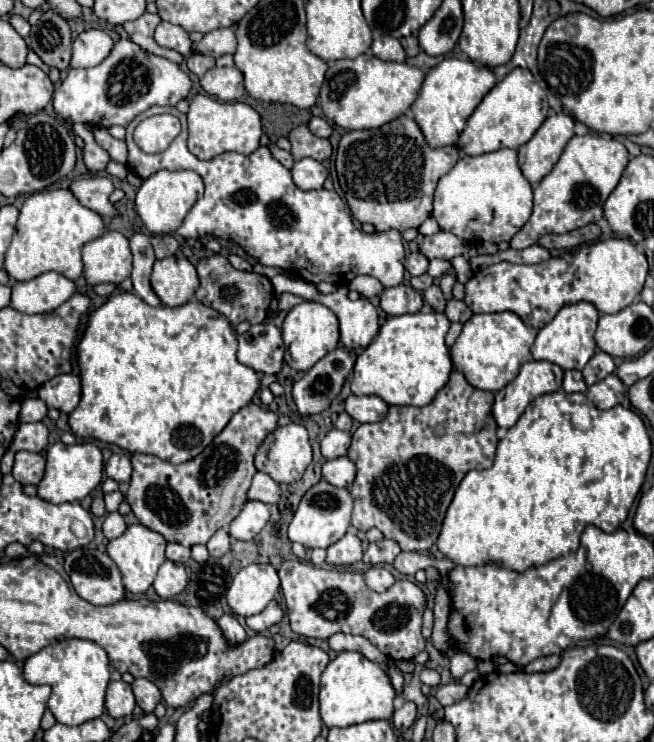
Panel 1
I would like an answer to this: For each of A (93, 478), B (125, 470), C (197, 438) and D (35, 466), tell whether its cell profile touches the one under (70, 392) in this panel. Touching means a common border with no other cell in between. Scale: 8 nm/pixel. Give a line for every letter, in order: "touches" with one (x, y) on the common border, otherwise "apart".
A: apart
B: apart
C: touches (80, 395)
D: apart

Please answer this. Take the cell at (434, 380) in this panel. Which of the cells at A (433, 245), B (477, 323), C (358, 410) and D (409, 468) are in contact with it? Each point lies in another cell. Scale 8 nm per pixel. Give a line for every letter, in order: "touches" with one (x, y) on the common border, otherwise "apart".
A: apart
B: touches (450, 358)
C: touches (372, 395)
D: touches (427, 403)

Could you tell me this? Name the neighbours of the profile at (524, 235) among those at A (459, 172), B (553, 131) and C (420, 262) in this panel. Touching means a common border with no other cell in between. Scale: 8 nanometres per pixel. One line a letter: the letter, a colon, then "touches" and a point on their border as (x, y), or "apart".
A: touches (529, 215)
B: touches (556, 160)
C: apart

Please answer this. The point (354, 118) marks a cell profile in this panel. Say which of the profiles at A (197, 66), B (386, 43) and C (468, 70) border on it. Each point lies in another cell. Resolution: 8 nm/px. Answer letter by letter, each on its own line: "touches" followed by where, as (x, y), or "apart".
A: apart
B: touches (385, 59)
C: touches (418, 91)

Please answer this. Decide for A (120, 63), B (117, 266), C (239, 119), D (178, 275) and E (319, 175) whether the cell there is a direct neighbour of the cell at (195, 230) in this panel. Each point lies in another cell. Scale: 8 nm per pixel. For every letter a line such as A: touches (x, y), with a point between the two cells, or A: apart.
A: touches (151, 107)
B: apart
C: touches (215, 155)
D: apart
E: touches (299, 187)

